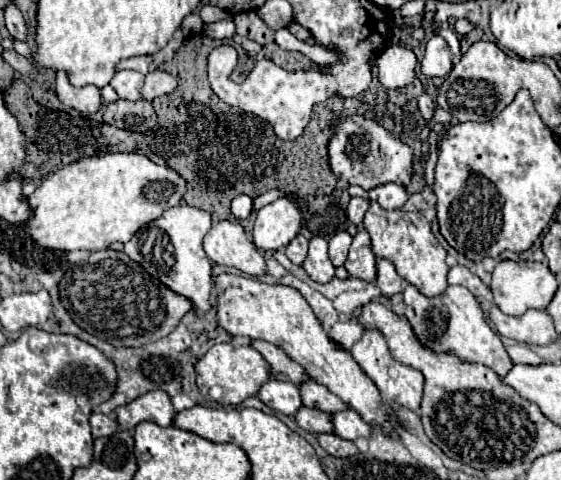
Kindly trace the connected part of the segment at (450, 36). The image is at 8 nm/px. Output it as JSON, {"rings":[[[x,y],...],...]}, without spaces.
{"rings":[[[439,28],[435,30],[435,34],[442,36],[447,41],[453,57],[460,55],[460,39],[453,28]]]}

